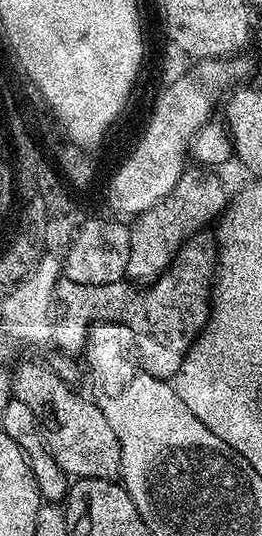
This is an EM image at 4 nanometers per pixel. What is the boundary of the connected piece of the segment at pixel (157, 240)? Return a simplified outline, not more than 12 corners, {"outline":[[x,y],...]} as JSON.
{"outline":[[186,167],[135,216],[128,275],[153,282],[227,207],[225,184]]}

